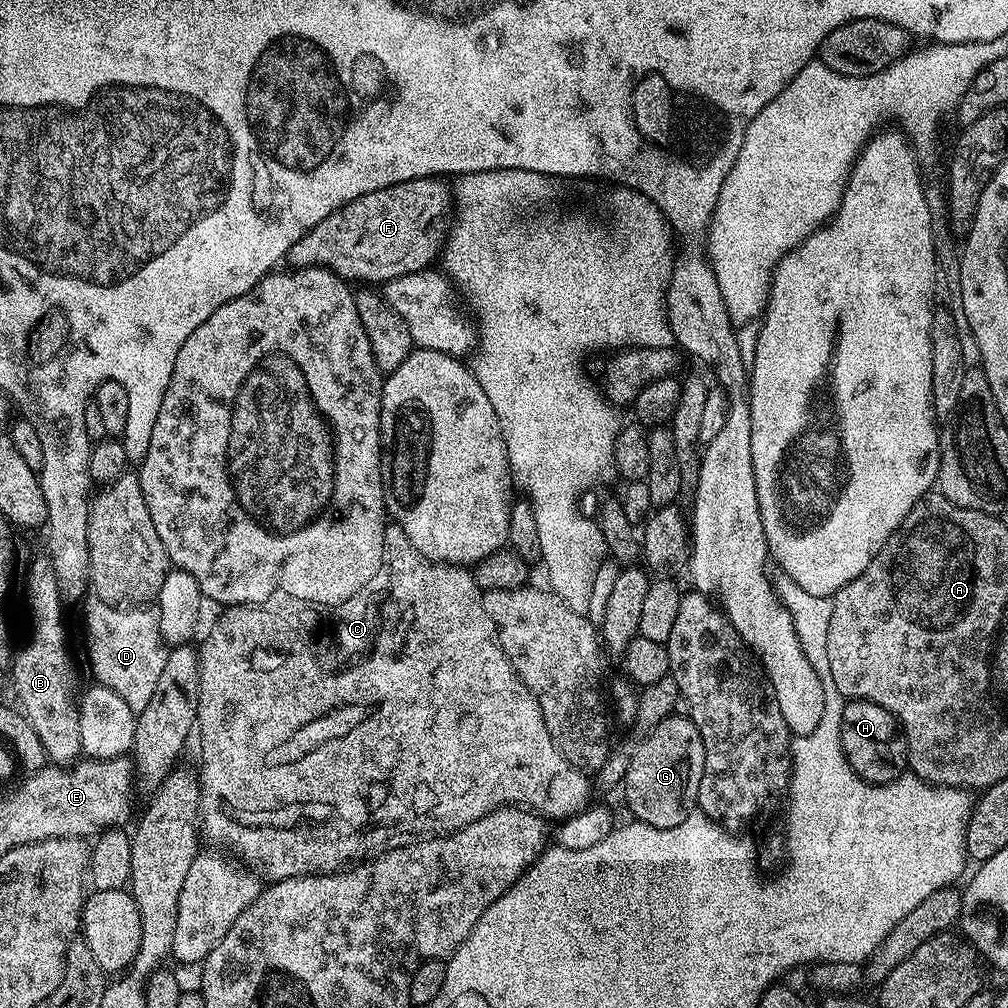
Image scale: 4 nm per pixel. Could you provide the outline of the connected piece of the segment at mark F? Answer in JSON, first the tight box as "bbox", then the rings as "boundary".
{"bbox":[287,176,454,286],"boundary":[[[423,176],[374,190],[374,194],[362,194],[362,198],[354,198],[354,202],[334,210],[330,218],[322,218],[318,226],[302,234],[302,238],[290,246],[287,263],[290,262],[292,268],[328,268],[345,282],[364,280],[360,282],[368,286],[383,286],[394,278],[431,269],[435,265],[432,263],[435,260],[437,263],[443,253],[454,223],[454,192],[444,183],[443,179]]]}

